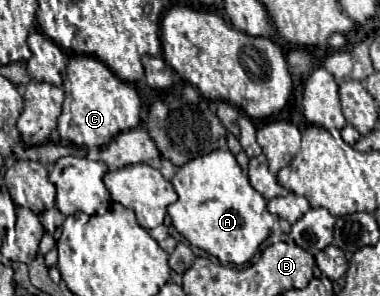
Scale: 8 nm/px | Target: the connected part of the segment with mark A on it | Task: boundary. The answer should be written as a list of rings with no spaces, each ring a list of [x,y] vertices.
[[[214,150],[206,156],[194,158],[178,168],[176,176],[172,178],[174,190],[178,194],[178,200],[168,206],[168,216],[172,218],[172,226],[192,244],[200,250],[208,252],[210,256],[218,258],[222,264],[246,264],[256,254],[258,246],[270,236],[270,230],[274,226],[274,216],[266,208],[266,198],[258,194],[250,182],[248,176],[238,166],[236,158],[230,150]]]

